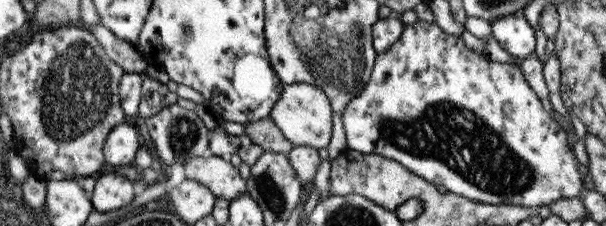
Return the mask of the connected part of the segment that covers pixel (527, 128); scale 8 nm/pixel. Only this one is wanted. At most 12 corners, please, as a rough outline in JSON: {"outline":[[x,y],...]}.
{"outline":[[403,26],[342,110],[348,148],[451,194],[578,197],[520,69]]}

